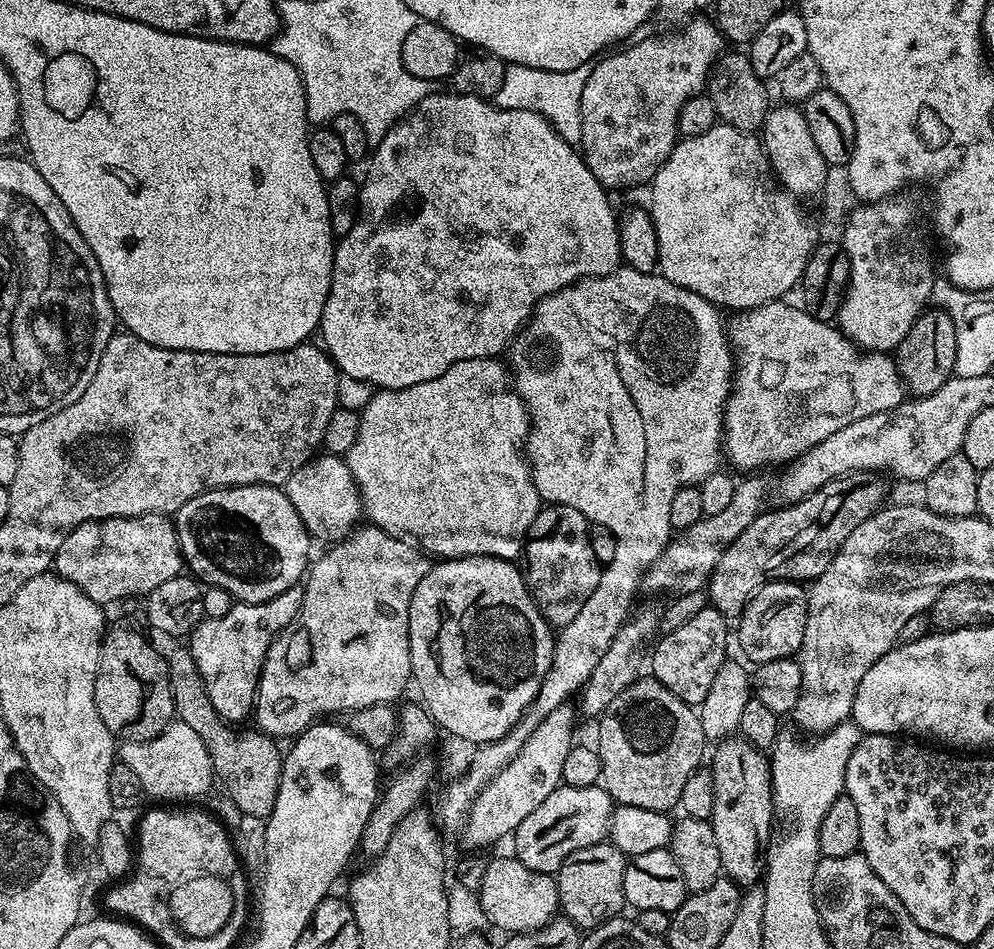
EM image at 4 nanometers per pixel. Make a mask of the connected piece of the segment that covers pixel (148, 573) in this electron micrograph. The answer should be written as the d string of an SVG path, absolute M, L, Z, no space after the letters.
M142 514L80 524L56 552L54 572L82 590L95 604L109 606L123 596L147 597L185 567L175 523L168 516Z

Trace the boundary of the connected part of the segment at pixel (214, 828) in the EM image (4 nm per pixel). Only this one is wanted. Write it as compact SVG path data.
M156 806L160 808L152 808L140 820L140 845L137 843L134 848L134 871L138 873L138 878L148 876L150 880L150 888L152 888L152 876L158 876L158 884L162 884L160 876L166 876L166 886L170 884L172 892L180 884L178 883L178 870L186 870L186 868L200 868L200 876L202 876L202 868L205 868L209 874L229 874L238 868L238 853L233 847L233 837L230 835L229 829L207 811L192 808L189 812L171 812L171 807Z

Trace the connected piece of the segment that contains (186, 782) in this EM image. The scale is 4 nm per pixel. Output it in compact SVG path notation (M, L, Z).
M177 718L166 725L161 736L121 743L118 756L123 764L130 766L130 770L134 770L134 774L138 774L145 793L149 797L157 796L160 799L157 801L192 800L195 796L204 798L213 791L214 773L206 745L197 731Z

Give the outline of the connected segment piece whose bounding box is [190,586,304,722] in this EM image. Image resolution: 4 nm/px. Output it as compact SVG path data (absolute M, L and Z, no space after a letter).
M303 587L287 588L274 598L257 604L233 603L223 618L205 618L190 633L194 663L206 686L214 709L225 722L244 720L253 715L256 688L260 685L260 667L282 629L299 617Z

